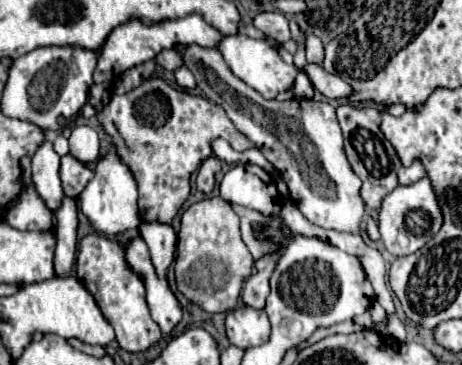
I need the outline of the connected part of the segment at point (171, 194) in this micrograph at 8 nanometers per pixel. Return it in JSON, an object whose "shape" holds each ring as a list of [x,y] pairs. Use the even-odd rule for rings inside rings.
{"shape":[[[148,78],[126,94],[114,94],[98,114],[98,120],[112,136],[122,162],[128,164],[138,182],[138,208],[144,222],[172,222],[190,194],[190,174],[204,158],[212,156],[210,142],[214,138],[226,138],[238,152],[254,148],[254,144],[236,130],[222,106],[202,96],[174,90],[160,78]]]}

